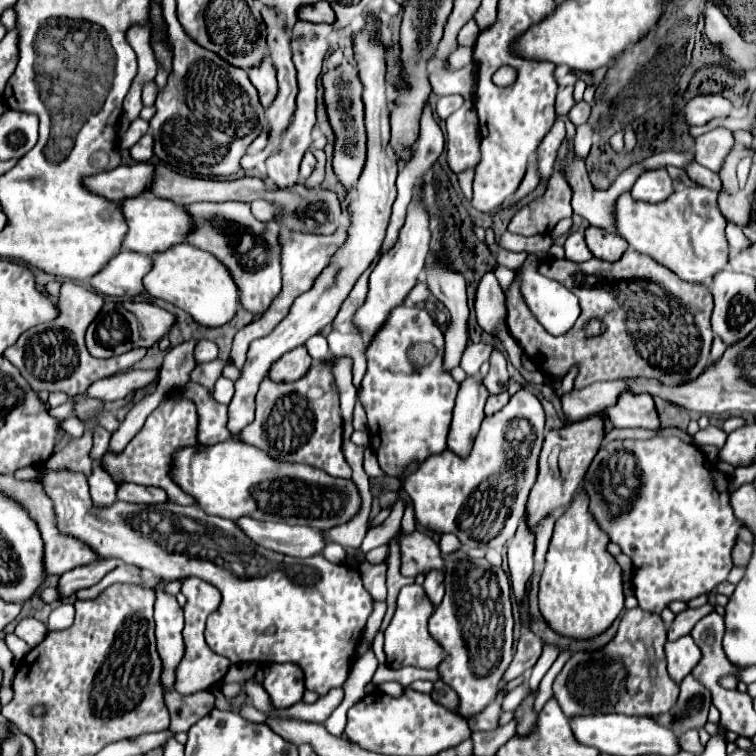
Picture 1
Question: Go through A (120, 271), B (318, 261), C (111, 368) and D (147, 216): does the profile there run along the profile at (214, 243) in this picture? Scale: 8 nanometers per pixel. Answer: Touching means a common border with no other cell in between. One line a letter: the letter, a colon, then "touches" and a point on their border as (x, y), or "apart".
A: apart
B: touches (280, 271)
C: apart
D: touches (191, 222)

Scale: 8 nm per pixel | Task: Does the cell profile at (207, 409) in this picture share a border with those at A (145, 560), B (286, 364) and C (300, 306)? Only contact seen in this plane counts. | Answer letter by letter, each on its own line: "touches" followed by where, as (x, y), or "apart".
A: apart
B: apart
C: touches (225, 422)

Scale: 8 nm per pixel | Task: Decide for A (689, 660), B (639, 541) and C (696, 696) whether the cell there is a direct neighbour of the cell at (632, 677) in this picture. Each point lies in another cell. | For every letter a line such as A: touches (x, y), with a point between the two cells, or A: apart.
A: touches (666, 664)
B: touches (649, 611)
C: touches (676, 698)

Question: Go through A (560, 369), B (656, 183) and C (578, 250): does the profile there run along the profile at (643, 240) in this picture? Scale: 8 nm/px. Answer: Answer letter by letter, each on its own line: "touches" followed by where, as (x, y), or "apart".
A: touches (668, 268)
B: touches (651, 201)
C: apart

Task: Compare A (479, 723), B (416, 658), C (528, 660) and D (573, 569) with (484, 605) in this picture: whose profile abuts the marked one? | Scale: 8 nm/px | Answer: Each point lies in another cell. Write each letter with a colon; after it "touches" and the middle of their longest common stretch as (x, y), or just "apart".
A: touches (483, 709)
B: touches (436, 639)
C: touches (507, 667)
D: apart

